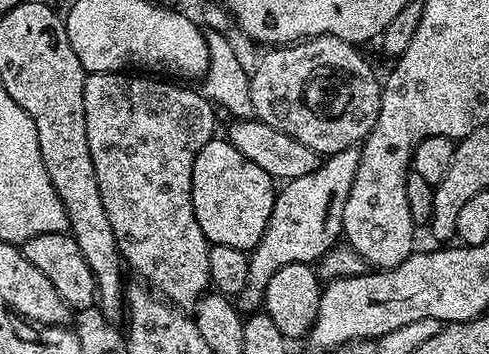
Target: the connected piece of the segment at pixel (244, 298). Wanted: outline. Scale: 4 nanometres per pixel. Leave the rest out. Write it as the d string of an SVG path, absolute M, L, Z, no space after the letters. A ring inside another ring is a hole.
M359 147L335 152L314 170L314 174L305 174L302 178L289 180L277 191L276 201L270 210L270 222L266 222L266 230L262 234L262 238L250 252L250 278L248 285L238 297L238 307L241 313L251 314L263 305L266 286L270 282L270 278L274 278L274 274L278 274L278 270L282 270L282 266L315 265L327 252L331 252L333 248L337 247L344 230L346 198L350 198L350 186L354 186L354 174L358 174L359 161Z

